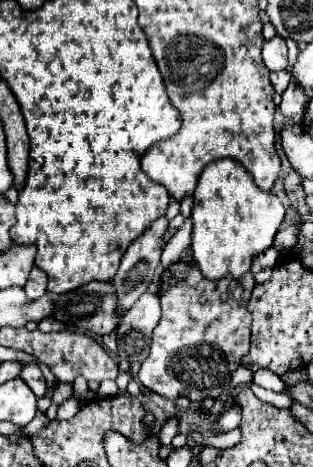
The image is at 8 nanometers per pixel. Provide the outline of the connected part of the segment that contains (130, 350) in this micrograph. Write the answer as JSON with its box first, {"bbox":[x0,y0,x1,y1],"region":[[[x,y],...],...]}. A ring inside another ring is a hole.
{"bbox":[117,294,161,370],"region":[[[157,294],[141,296],[133,308],[121,318],[117,326],[117,344],[119,354],[129,360],[131,370],[137,370],[149,354],[151,332],[161,318],[161,306]]]}

